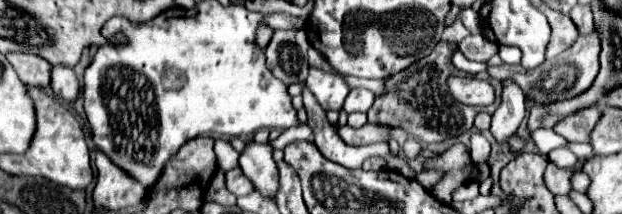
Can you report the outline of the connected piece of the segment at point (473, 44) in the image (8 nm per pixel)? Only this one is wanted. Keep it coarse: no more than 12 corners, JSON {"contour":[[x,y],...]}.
{"contour":[[467,36],[459,50],[467,60],[487,62],[497,44],[485,36]]}

